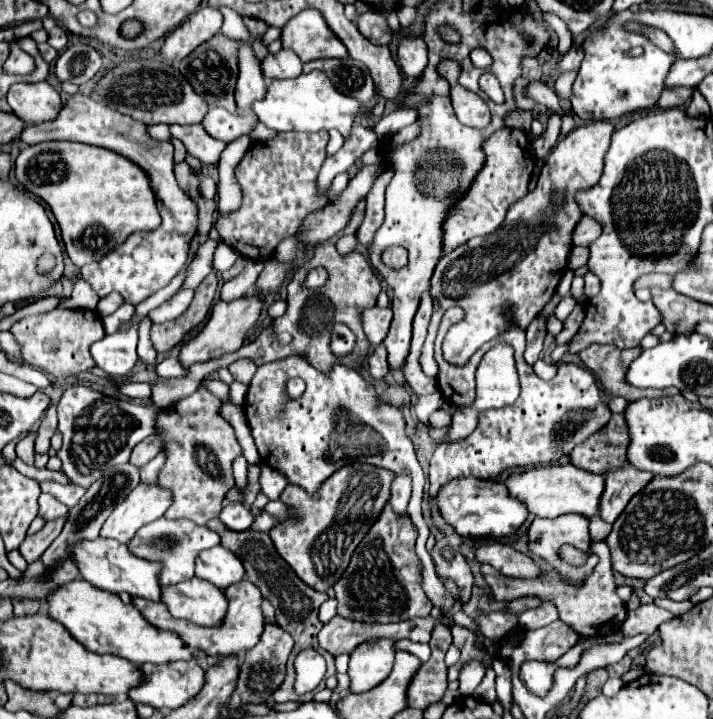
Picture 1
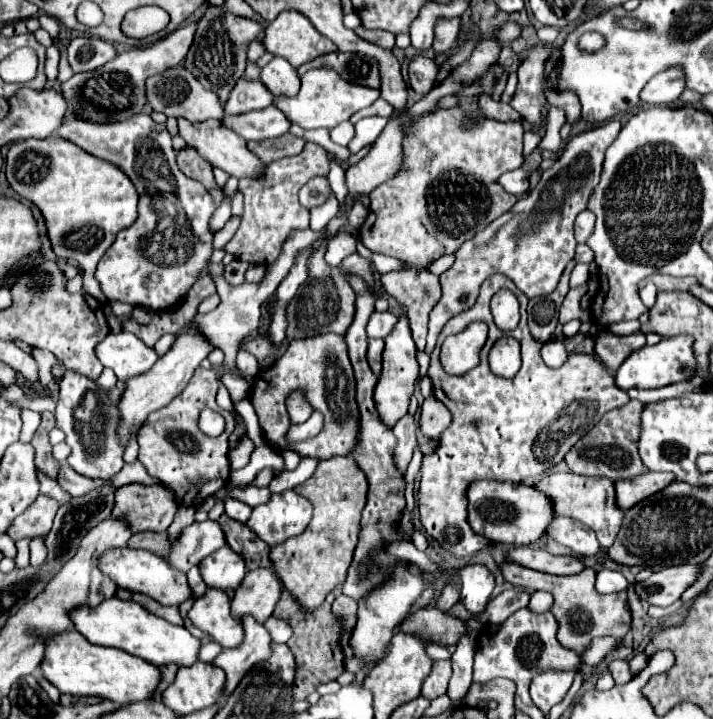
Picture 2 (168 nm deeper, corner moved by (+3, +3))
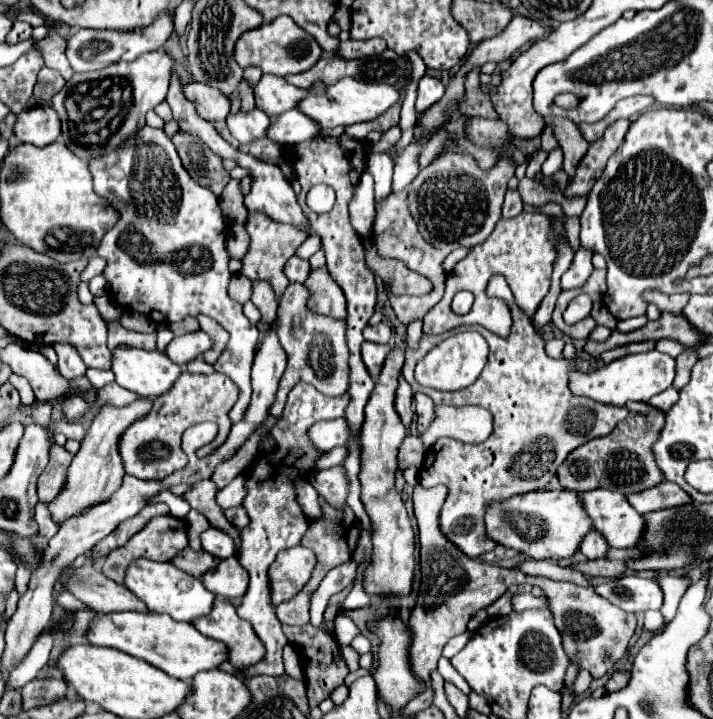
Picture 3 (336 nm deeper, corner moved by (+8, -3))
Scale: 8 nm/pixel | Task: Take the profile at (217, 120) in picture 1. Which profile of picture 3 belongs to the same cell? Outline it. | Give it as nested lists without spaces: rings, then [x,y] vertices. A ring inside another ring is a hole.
[[[296,109],[272,119],[272,123],[268,125],[268,133],[266,133],[268,139],[280,145],[296,145],[316,135],[320,135],[320,127]]]

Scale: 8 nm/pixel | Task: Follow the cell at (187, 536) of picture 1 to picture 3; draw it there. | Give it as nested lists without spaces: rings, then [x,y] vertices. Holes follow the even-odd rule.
[[[208,527],[206,531],[200,533],[200,541],[202,541],[202,549],[218,559],[226,559],[230,555],[234,555],[234,543],[232,539],[222,533],[216,527]]]

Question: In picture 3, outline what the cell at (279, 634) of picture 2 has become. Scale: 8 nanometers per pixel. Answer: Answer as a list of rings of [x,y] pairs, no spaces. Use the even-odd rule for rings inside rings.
[[[286,645],[284,647],[284,667],[286,667],[286,673],[296,677],[296,679],[304,679],[304,671],[302,671],[302,661],[296,653],[296,649],[292,645]]]

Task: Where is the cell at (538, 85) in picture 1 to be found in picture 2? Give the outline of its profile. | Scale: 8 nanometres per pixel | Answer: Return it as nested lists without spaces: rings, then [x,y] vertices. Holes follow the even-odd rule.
[[[511,73],[507,80],[506,88],[501,95],[501,102],[503,101],[504,103],[510,103],[513,95],[515,94],[517,83],[517,73]]]

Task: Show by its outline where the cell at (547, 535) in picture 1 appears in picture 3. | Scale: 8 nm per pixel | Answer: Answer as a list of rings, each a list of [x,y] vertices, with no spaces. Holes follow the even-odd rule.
[[[590,531],[584,541],[580,541],[580,553],[586,559],[602,559],[608,551],[608,543],[604,541],[604,537],[596,531]]]

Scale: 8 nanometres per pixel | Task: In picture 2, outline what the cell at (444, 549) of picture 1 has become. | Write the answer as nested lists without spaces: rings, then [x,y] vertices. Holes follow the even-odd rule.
[[[501,273],[487,277],[481,285],[477,303],[469,311],[463,311],[446,323],[431,353],[427,375],[433,383],[433,395],[453,413],[453,423],[447,431],[441,433],[435,453],[423,457],[421,481],[417,489],[417,509],[425,533],[457,559],[473,555],[489,545],[489,539],[477,535],[467,523],[467,489],[473,481],[495,479],[521,483],[523,479],[541,475],[563,461],[573,443],[577,443],[589,429],[593,429],[593,425],[597,425],[607,411],[629,403],[629,395],[613,383],[613,375],[593,355],[571,353],[559,369],[547,367],[541,359],[543,343],[533,339],[527,327],[527,301],[529,299],[515,287],[509,277]],[[503,287],[511,289],[521,303],[521,321],[519,327],[511,331],[511,337],[521,343],[523,363],[513,379],[495,377],[487,361],[489,349],[495,341],[507,335],[497,329],[489,311],[491,295]],[[474,319],[481,319],[489,328],[487,343],[481,351],[481,365],[459,377],[445,375],[437,363],[443,341],[446,336],[464,330]]]

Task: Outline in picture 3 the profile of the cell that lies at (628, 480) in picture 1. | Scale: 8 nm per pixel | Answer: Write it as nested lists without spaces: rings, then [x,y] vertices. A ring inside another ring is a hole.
[[[662,481],[660,485],[654,485],[652,489],[644,489],[644,493],[632,493],[626,497],[628,497],[628,503],[638,513],[650,513],[650,511],[658,511],[658,509],[678,507],[678,505],[692,501],[676,483],[668,483],[668,481]]]

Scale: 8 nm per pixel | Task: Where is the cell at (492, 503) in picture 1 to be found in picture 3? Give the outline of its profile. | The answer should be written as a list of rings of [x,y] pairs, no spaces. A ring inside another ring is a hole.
[[[540,489],[492,501],[484,513],[484,525],[492,541],[532,559],[568,559],[576,553],[582,537],[592,531],[592,521],[588,521],[578,495],[566,489]]]

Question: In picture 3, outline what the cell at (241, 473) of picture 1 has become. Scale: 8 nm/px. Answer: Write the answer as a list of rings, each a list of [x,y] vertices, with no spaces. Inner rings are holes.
[[[198,357],[198,359],[194,359],[194,361],[190,361],[190,363],[186,365],[186,371],[208,375],[208,373],[214,373],[214,367],[212,367],[212,365],[208,365],[202,357]]]

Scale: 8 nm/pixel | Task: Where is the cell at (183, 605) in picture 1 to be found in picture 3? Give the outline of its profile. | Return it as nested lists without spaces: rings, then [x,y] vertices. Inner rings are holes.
[[[216,599],[216,609],[192,625],[206,637],[224,641],[228,645],[228,661],[234,667],[258,663],[264,657],[264,647],[256,637],[252,625],[236,615],[236,609],[226,599]]]

